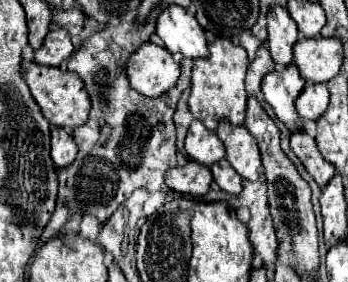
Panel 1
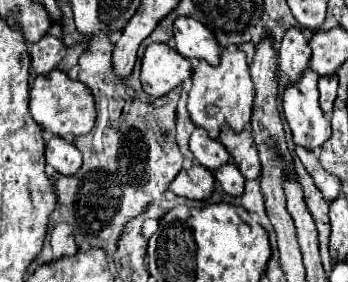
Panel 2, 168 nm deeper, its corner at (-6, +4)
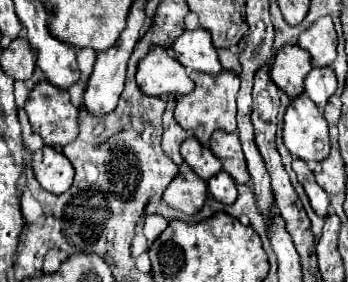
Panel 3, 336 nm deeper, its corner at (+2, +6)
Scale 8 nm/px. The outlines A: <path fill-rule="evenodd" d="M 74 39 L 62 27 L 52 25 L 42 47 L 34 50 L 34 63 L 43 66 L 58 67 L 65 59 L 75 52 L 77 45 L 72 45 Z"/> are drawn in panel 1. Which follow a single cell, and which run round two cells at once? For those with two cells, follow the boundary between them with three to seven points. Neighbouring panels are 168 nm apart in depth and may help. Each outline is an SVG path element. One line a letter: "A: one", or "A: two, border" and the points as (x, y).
A: one

